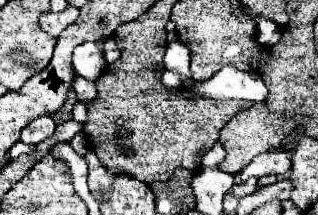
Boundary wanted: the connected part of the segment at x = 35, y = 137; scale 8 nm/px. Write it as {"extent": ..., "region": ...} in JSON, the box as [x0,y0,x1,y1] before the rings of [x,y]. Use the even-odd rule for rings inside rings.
{"extent":[20,116,56,144],"region":[[[38,116],[28,126],[22,128],[20,140],[24,144],[38,144],[44,138],[48,138],[50,134],[54,134],[54,128],[56,128],[56,124],[54,124],[54,120],[50,116]]]}

